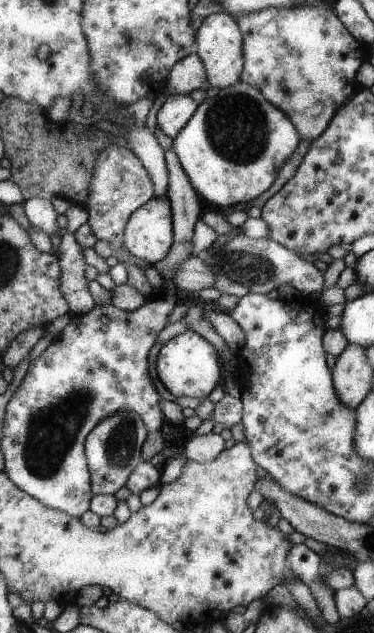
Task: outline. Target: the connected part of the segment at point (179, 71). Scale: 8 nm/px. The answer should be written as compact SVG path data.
M194 51L172 66L164 91L173 95L187 95L191 90L199 89L205 80L203 63Z

